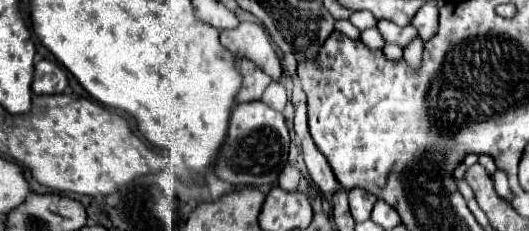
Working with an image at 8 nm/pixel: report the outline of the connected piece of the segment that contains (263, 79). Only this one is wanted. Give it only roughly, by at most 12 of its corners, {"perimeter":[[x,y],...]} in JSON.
{"perimeter":[[248,59],[238,61],[244,77],[238,103],[260,99],[270,77]]}

